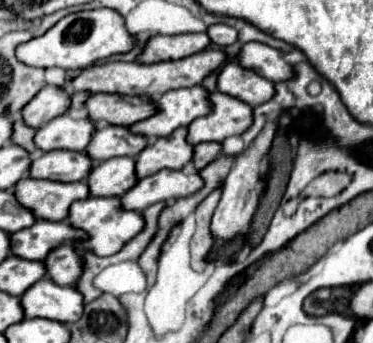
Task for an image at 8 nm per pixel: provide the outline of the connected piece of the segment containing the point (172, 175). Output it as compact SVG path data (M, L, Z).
M161 170L153 176L147 176L135 186L135 190L129 190L125 196L121 196L125 210L145 210L155 202L171 202L177 198L191 196L203 188L203 178L199 172L181 172L181 170Z

